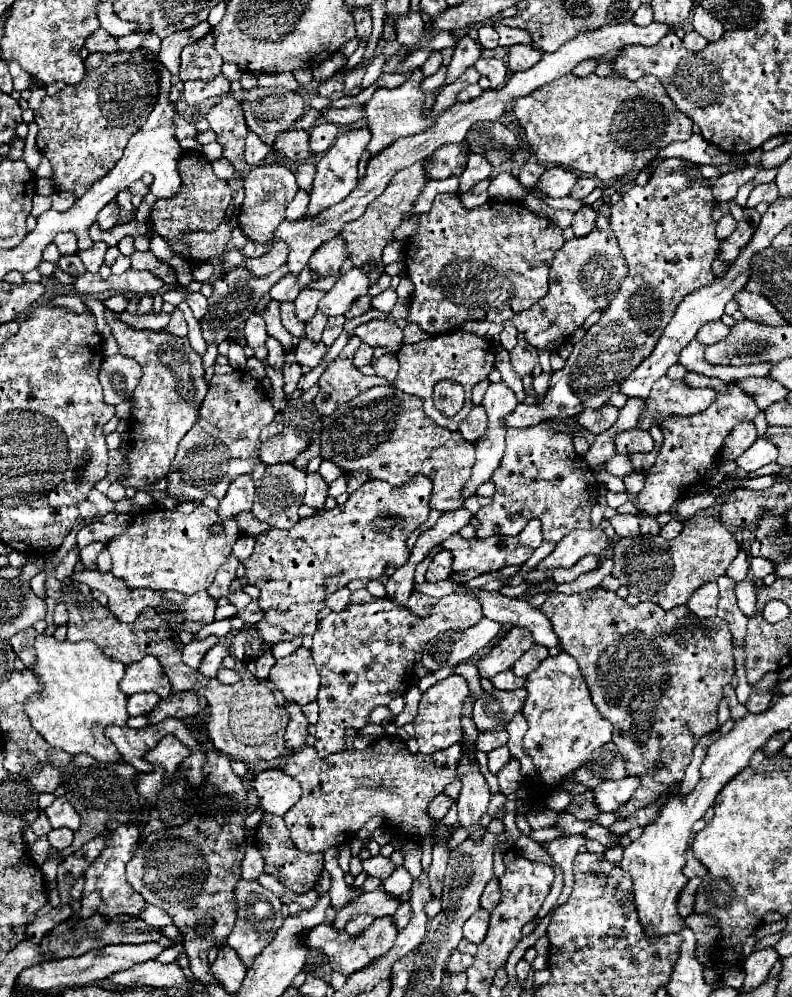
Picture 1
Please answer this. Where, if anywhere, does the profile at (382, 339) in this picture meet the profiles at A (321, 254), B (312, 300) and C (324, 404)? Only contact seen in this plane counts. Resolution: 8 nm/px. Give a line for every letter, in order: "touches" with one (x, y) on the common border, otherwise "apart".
A: apart
B: apart
C: touches (357, 336)

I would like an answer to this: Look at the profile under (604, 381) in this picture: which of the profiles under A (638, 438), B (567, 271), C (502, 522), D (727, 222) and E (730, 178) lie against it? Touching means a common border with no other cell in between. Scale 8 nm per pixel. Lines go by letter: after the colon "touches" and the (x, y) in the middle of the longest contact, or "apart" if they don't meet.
A: apart
B: touches (621, 254)
C: touches (526, 427)
D: touches (715, 232)
E: touches (712, 193)

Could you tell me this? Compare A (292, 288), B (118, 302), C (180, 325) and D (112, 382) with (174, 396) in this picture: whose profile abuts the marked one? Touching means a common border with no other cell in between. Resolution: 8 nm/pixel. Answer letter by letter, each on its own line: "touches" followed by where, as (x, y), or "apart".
A: apart
B: touches (111, 311)
C: touches (175, 335)
D: touches (140, 369)

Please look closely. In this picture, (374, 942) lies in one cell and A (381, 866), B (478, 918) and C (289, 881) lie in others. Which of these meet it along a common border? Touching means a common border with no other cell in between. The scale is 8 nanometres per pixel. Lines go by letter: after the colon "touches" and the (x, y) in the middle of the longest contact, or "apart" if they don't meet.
A: apart
B: apart
C: apart

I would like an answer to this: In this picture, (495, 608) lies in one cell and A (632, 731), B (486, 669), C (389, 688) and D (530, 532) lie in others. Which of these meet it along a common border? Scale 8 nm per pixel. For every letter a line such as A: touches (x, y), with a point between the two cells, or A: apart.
A: touches (551, 625)
B: touches (527, 628)
C: touches (480, 605)
D: apart

